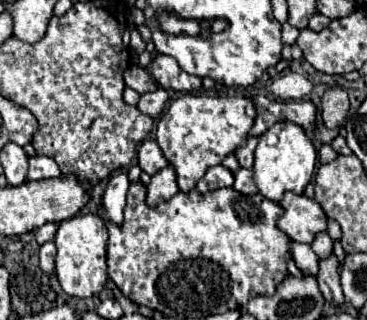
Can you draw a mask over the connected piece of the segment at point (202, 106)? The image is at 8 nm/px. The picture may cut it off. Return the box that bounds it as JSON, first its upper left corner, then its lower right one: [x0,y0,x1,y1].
[156,95,256,191]

